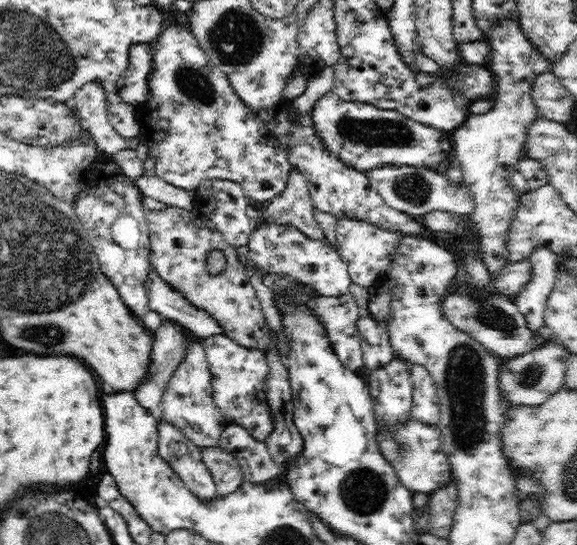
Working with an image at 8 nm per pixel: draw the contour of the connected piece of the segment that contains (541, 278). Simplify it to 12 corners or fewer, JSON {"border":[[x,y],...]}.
{"border":[[537,248],[531,280],[513,298],[529,328],[545,326],[547,298],[557,280],[558,255]]}

